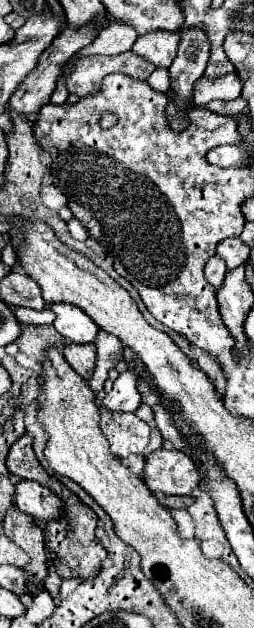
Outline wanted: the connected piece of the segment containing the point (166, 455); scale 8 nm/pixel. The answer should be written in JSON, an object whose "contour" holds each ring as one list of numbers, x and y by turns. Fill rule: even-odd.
{"contour":[[157,449,145,461,143,481,151,493,185,497,199,487,201,475,197,473,197,465,189,455,181,451]]}

